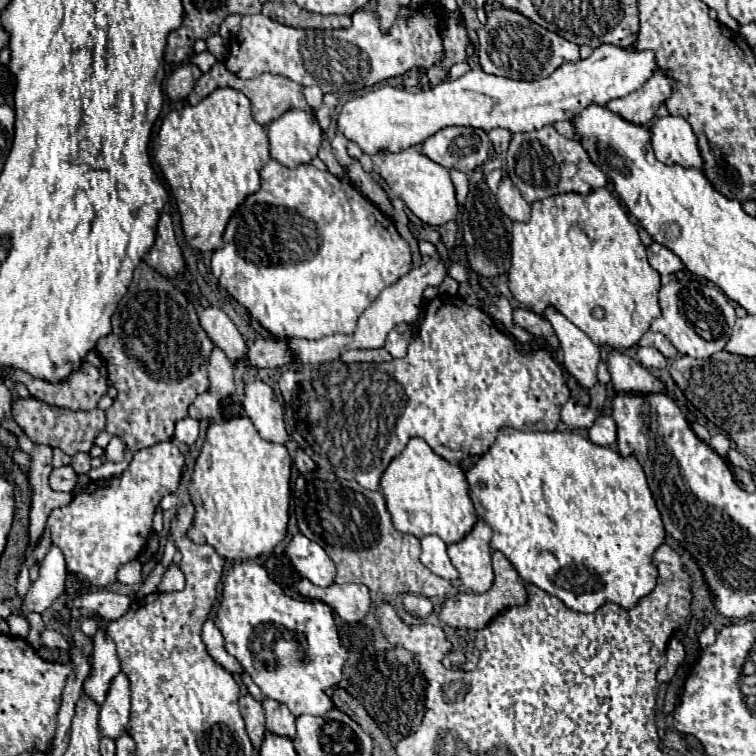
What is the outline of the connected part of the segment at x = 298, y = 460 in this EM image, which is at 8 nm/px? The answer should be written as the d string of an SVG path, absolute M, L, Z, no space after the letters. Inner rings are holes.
M301 448L295 454L294 465L302 475L316 469L315 462Z

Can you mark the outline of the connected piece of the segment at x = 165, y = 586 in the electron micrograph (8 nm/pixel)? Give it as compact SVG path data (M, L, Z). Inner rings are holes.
M171 565L165 575L163 575L163 581L159 583L159 591L161 593L171 593L171 591L183 591L185 587L185 577L181 573L181 569L177 565Z

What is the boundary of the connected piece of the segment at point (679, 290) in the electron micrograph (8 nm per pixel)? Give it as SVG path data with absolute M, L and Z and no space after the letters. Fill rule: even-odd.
M697 279L669 281L659 289L659 305L663 313L659 319L651 323L651 331L663 333L681 355L707 359L723 351L723 347L727 345L735 325L735 307L719 287L715 285L709 287L705 281L697 283ZM697 295L699 295L699 309L697 309Z

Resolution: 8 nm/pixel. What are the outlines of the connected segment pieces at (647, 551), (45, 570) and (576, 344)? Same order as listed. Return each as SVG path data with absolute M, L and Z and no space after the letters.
M503 427L489 451L465 473L465 479L477 515L493 529L491 549L501 551L523 581L559 597L569 609L595 613L607 601L629 609L653 591L657 569L651 557L663 543L665 529L635 457L625 459L575 431L539 433Z
M51 547L39 567L39 579L31 585L31 589L23 599L23 605L21 605L23 615L43 613L45 609L49 609L53 601L59 595L63 595L65 577L67 577L65 557L59 547Z
M547 309L545 319L553 325L557 337L561 341L561 349L565 355L565 361L563 361L565 369L585 389L595 387L597 385L597 365L601 361L599 347L555 309Z

